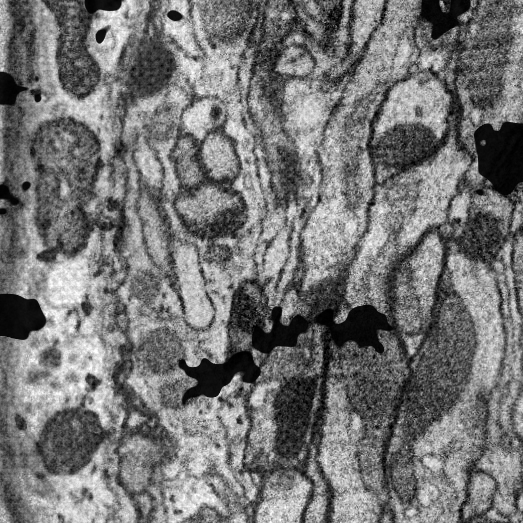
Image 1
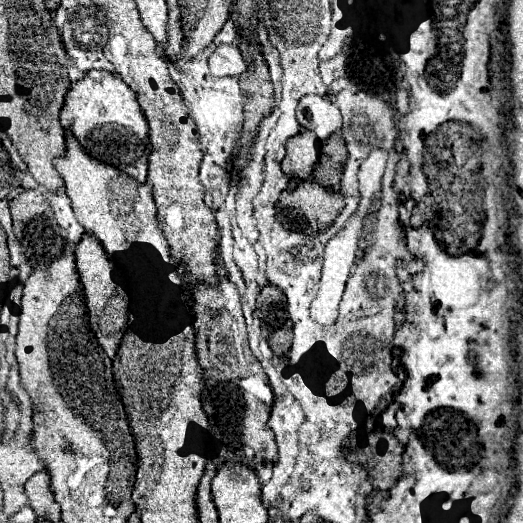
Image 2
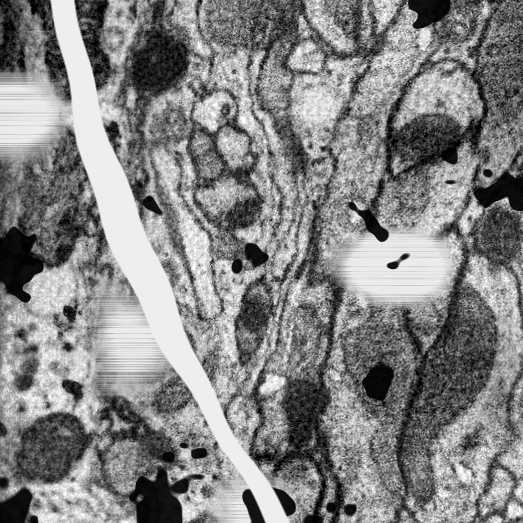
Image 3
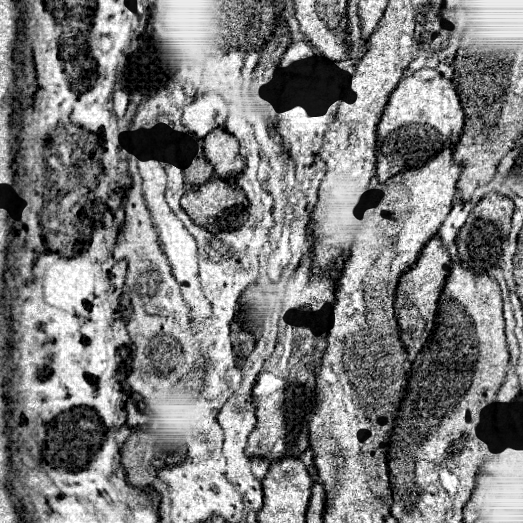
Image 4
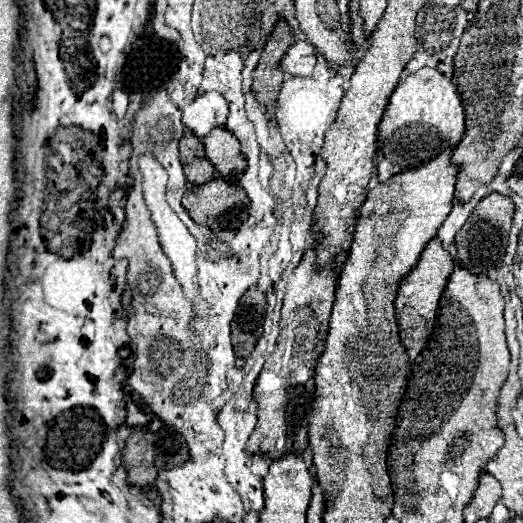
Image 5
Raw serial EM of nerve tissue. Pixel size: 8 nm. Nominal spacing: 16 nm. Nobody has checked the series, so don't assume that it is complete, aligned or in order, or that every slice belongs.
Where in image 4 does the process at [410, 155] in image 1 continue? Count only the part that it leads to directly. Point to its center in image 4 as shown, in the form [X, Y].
[424, 115]

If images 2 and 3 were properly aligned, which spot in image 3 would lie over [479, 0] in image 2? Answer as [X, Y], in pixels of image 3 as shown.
[32, 4]

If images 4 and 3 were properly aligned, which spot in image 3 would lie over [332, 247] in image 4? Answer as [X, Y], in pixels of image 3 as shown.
[338, 245]

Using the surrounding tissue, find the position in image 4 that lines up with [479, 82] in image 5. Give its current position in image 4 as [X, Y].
[479, 82]

